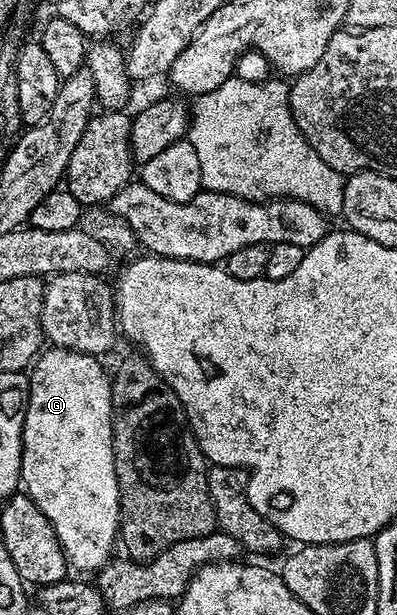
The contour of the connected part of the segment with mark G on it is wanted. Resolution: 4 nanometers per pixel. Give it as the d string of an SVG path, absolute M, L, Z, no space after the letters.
M52 347L31 364L28 375L20 482L34 505L50 521L73 572L99 572L113 558L112 546L117 546L120 534L120 490L112 452L112 381L100 363L103 362L95 355Z

